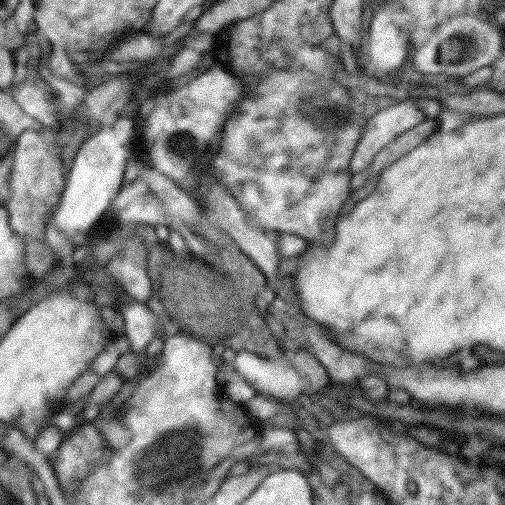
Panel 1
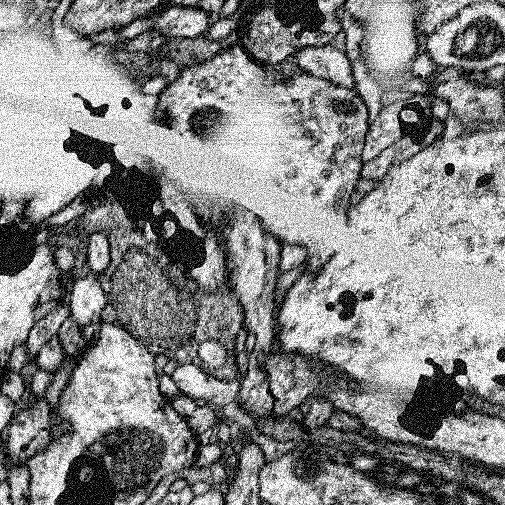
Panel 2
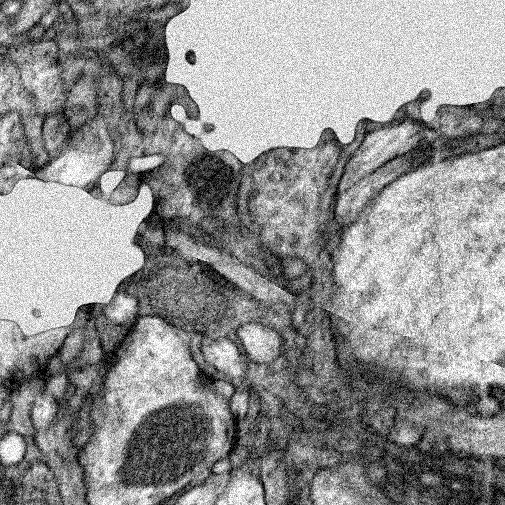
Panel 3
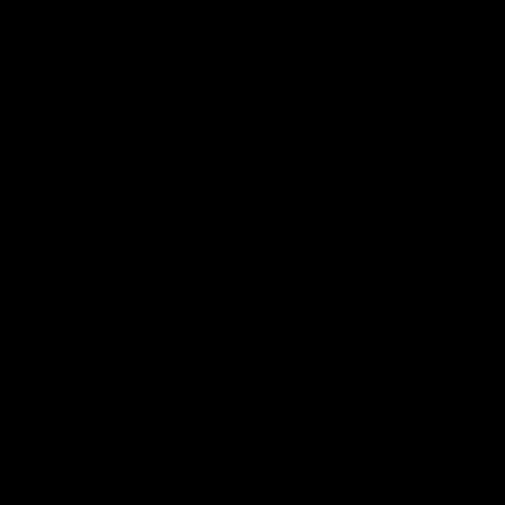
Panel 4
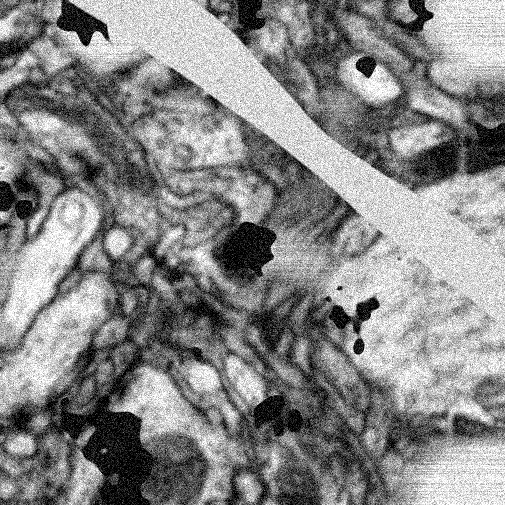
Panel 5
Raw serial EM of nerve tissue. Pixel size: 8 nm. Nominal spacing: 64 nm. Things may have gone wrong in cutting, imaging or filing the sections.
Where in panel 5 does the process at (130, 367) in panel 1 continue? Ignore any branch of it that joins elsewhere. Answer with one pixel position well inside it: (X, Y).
(105, 370)

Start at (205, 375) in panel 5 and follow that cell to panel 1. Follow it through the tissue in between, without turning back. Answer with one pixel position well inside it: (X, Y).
(280, 379)

